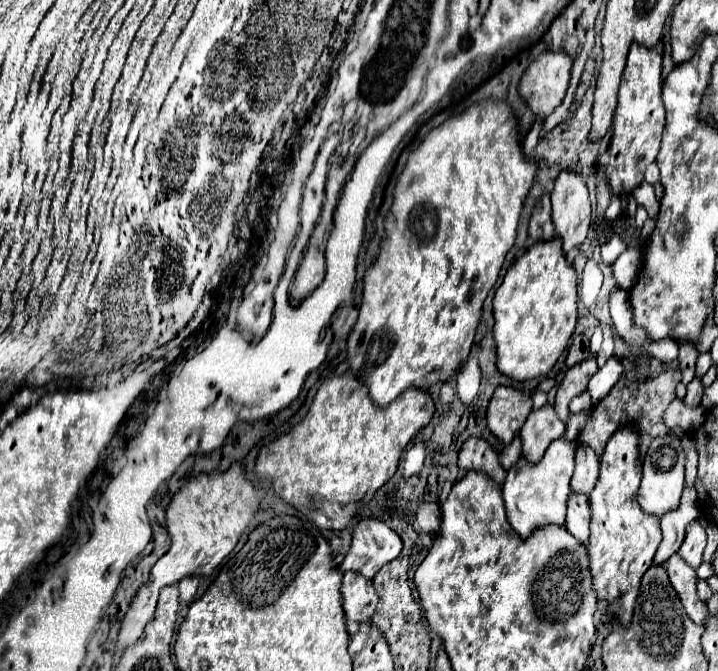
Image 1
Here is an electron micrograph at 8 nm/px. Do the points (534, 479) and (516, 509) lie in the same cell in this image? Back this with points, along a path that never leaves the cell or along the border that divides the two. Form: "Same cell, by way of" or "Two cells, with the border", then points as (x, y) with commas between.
Same cell, by way of (524, 505), (527, 516), (515, 513)

